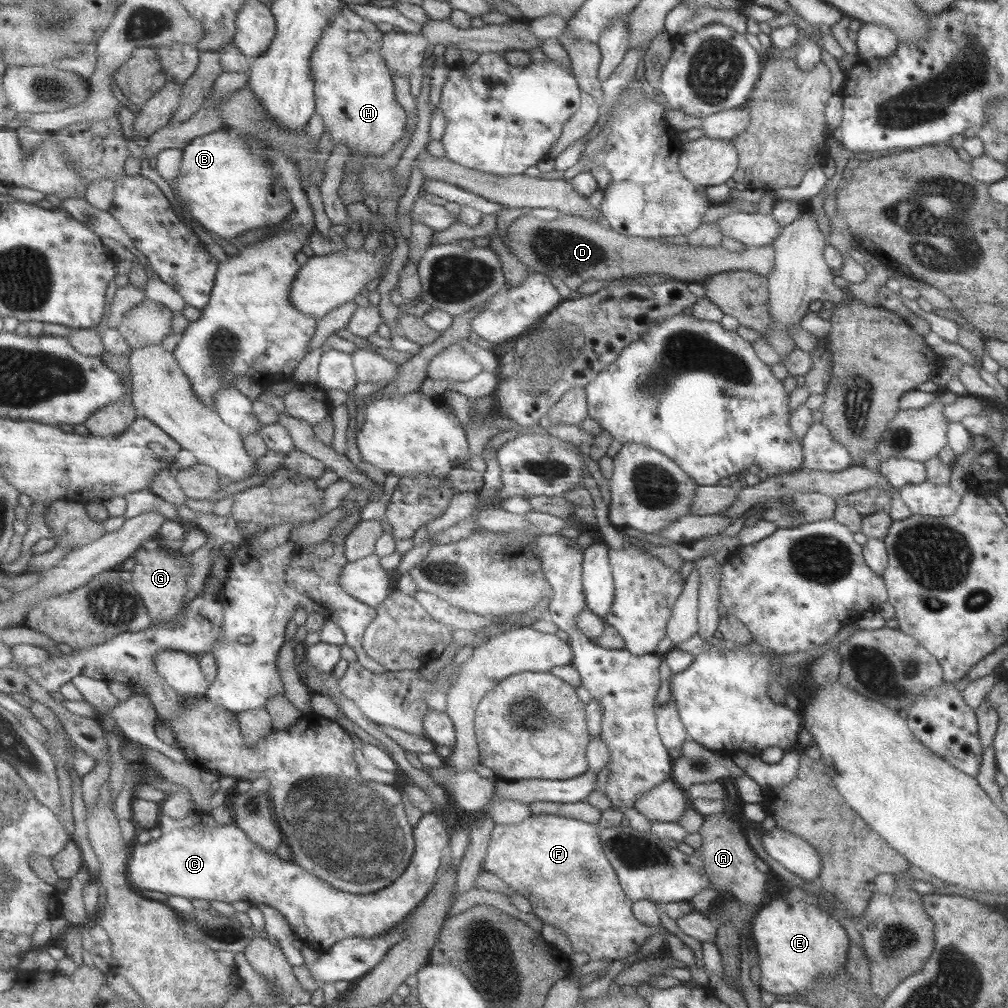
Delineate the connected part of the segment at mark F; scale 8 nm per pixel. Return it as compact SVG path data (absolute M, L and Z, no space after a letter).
M533 814L521 824L499 824L495 826L495 831L493 832L490 847L484 862L484 868L500 876L511 888L514 888L517 893L525 895L535 906L535 916L537 917L538 924L549 924L563 931L573 946L573 952L585 953L589 960L615 960L617 965L621 959L636 953L643 944L645 938L657 934L663 927L661 927L661 925L657 928L645 926L634 917L633 902L631 899L627 898L621 883L618 881L617 872L606 858L605 851L602 849L602 843L600 842L599 830L596 824L554 814Z

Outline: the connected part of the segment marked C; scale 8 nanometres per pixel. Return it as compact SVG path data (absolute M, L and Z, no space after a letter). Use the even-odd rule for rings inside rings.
M194 811L189 813L185 819L171 818L169 813L162 812L160 816L160 826L162 830L162 835L160 839L153 840L147 846L135 846L132 855L130 856L130 881L136 888L145 890L155 890L162 892L166 895L172 894L173 896L179 895L185 898L190 898L191 900L202 898L203 900L220 900L223 902L237 902L239 900L249 902L251 901L253 905L257 904L269 904L273 908L279 910L279 912L287 917L287 920L292 926L293 932L296 934L297 938L302 940L302 943L314 949L317 952L323 952L324 950L329 950L336 942L342 941L344 938L353 937L365 937L365 938L378 938L378 936L388 933L391 929L394 929L395 925L398 925L407 915L412 914L412 910L419 907L421 902L428 896L428 894L434 889L436 882L438 881L438 876L440 871L445 865L445 857L447 855L448 846L450 844L450 838L452 829L449 826L445 826L445 822L437 816L437 814L424 813L419 824L414 828L414 838L416 839L416 851L414 857L412 858L410 865L407 867L405 873L403 873L393 884L386 886L385 889L378 890L377 892L370 892L367 894L355 894L350 892L343 892L339 890L339 887L331 886L329 882L321 880L319 876L315 876L311 871L305 870L299 863L296 863L293 859L289 861L279 858L279 854L275 851L270 851L264 849L261 845L255 844L247 834L245 830L241 830L235 820L231 821L229 824L219 824L210 813Z

